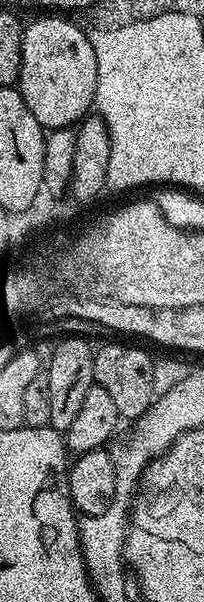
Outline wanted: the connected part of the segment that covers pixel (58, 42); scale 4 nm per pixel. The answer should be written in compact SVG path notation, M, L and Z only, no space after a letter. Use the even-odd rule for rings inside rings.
M40 16L25 25L22 36L22 68L18 89L26 108L34 112L34 120L45 131L62 130L77 125L93 109L96 101L96 81L98 64L94 60L94 48L91 37L83 34L68 16Z

